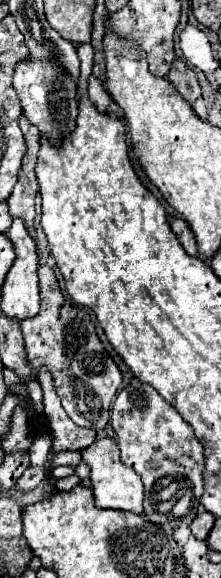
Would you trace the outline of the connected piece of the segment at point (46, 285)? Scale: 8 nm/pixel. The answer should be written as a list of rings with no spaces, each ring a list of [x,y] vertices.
[[[48,266],[38,268],[38,278],[42,296],[40,316],[24,320],[22,324],[28,360],[34,370],[40,370],[42,364],[50,368],[62,406],[76,426],[104,430],[110,420],[112,400],[122,384],[122,374],[104,350],[92,318],[62,296],[54,270]]]

